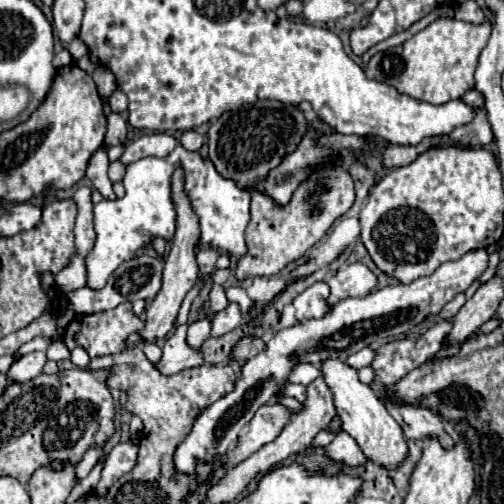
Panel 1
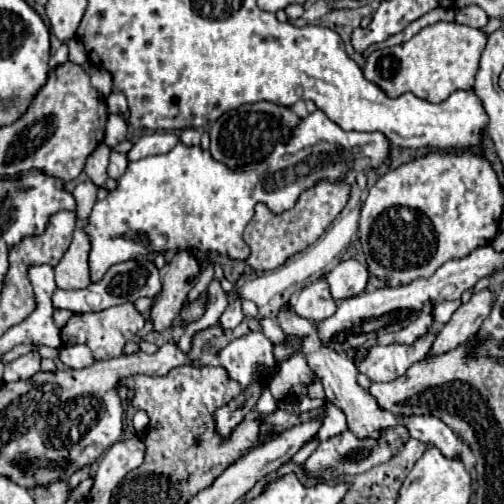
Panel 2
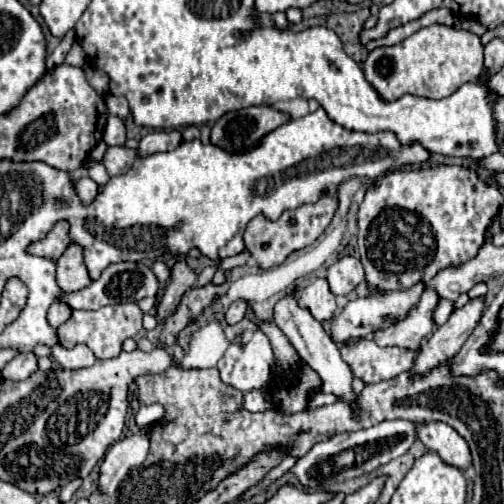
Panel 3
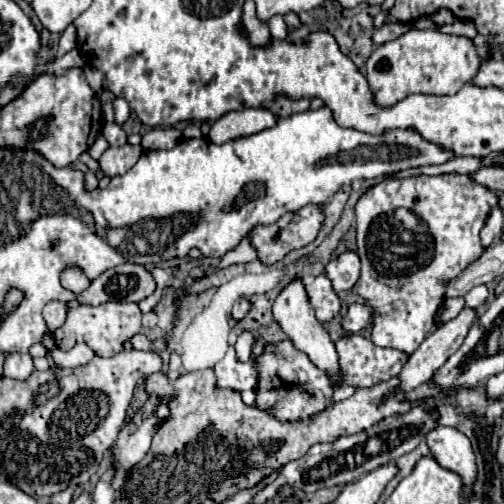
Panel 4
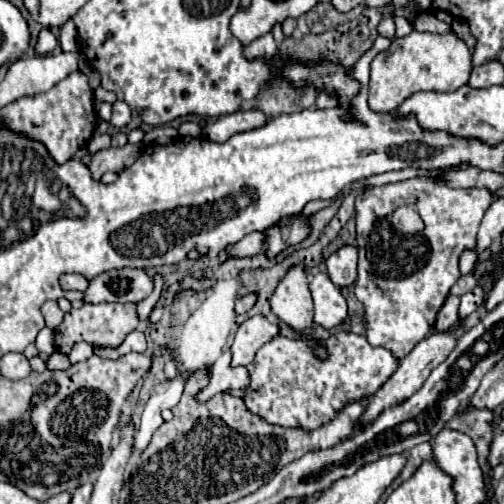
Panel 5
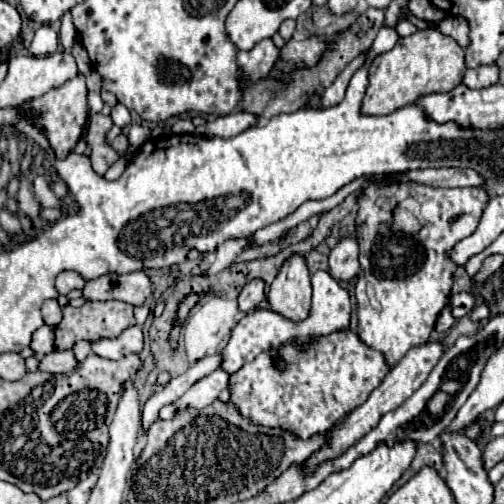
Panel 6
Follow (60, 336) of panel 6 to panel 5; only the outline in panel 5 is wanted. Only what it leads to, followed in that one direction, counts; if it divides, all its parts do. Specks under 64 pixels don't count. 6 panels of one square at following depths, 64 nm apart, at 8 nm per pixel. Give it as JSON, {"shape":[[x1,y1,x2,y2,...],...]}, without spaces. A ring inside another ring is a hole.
{"shape":[[84,304,66,312,64,322,56,328,56,346,58,352,70,352,72,346,80,340,90,342,96,348,118,348,124,338,140,326,136,304]]}

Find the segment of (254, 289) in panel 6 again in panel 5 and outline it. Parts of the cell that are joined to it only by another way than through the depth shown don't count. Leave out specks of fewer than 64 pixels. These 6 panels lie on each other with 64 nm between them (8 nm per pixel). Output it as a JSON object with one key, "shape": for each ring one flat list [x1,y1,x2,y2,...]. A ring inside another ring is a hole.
{"shape":[[248,294,248,296,240,296,238,300,236,300,236,314,246,314,252,306,254,306,254,302,256,302,256,294]]}

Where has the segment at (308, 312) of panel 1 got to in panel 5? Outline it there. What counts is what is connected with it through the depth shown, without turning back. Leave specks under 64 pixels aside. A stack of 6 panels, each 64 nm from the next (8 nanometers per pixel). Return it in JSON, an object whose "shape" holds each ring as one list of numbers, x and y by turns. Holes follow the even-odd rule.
{"shape":[[326,274,310,278,310,292,314,300,314,322,324,328,334,328,348,316,346,300,342,292,332,284]]}

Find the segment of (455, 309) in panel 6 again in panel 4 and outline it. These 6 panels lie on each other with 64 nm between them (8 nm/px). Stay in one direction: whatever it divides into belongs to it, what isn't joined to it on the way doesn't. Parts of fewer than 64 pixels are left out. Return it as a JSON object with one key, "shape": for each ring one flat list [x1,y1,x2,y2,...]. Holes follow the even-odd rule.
{"shape":[[484,284,474,287,464,296,465,307,476,309,486,301,488,295,489,291]]}

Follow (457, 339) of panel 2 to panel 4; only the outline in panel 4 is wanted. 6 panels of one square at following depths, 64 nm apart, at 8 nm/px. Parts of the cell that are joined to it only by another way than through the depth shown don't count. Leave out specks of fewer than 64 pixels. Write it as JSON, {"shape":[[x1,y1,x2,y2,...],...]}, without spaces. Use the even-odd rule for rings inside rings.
{"shape":[[464,308,456,318,438,326,438,330,420,344,420,348,408,358,406,366,402,368,402,390,412,390,422,382,430,380,436,368,440,368,452,356,452,352,460,348,472,324,474,308]]}

